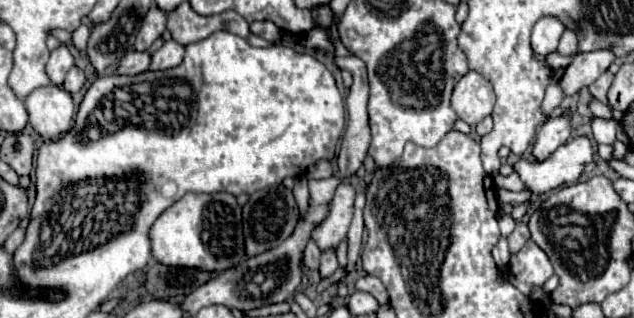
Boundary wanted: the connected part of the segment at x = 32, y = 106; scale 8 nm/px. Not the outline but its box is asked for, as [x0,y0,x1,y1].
[25,85,75,139]

